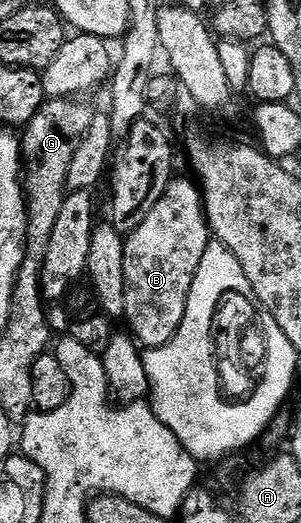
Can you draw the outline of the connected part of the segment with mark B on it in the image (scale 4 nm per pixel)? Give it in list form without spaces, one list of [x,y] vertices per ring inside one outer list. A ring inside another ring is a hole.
[[[174,176],[155,208],[147,212],[147,220],[125,238],[123,276],[127,300],[124,321],[129,322],[133,338],[145,348],[166,346],[175,332],[179,332],[195,272],[199,272],[203,252],[207,252],[211,241],[201,191],[198,183],[189,178]]]

